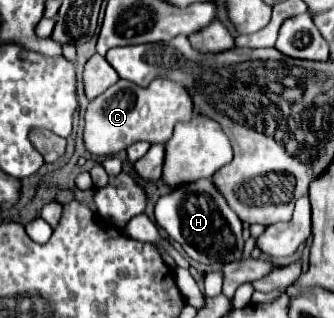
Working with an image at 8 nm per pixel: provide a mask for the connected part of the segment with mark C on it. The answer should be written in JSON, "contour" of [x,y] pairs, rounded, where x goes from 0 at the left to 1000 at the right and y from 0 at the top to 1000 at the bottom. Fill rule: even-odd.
{"contour":[[[356,248],[338,274],[278,311],[254,355],[254,462],[278,487],[344,487],[410,443],[494,450],[518,425],[530,381],[560,381],[578,362],[578,318],[554,267],[512,248],[458,248],[440,274]]]}

